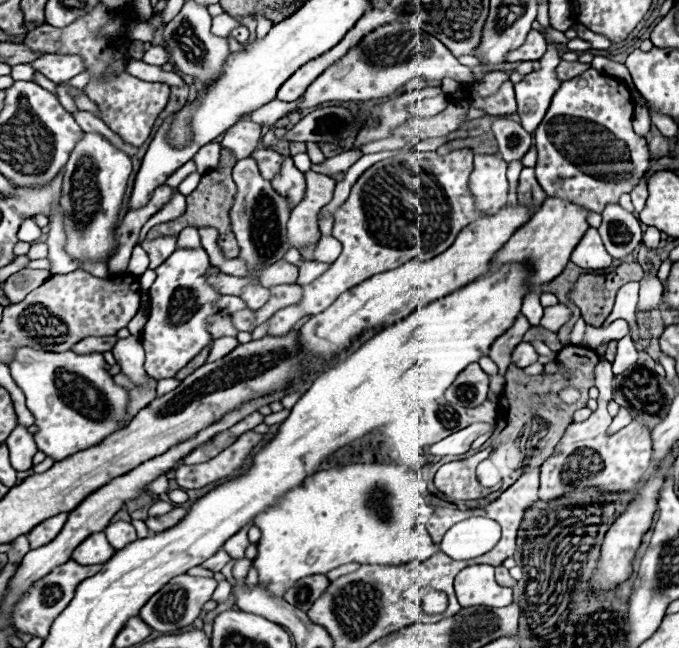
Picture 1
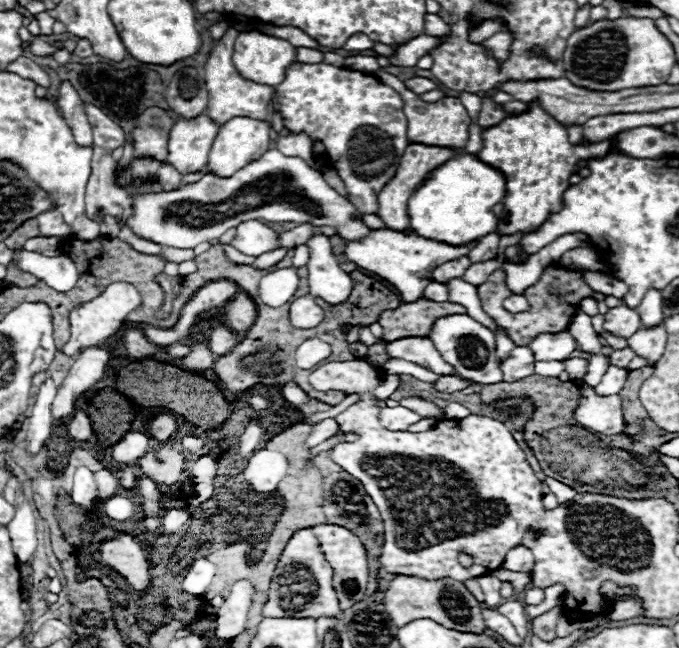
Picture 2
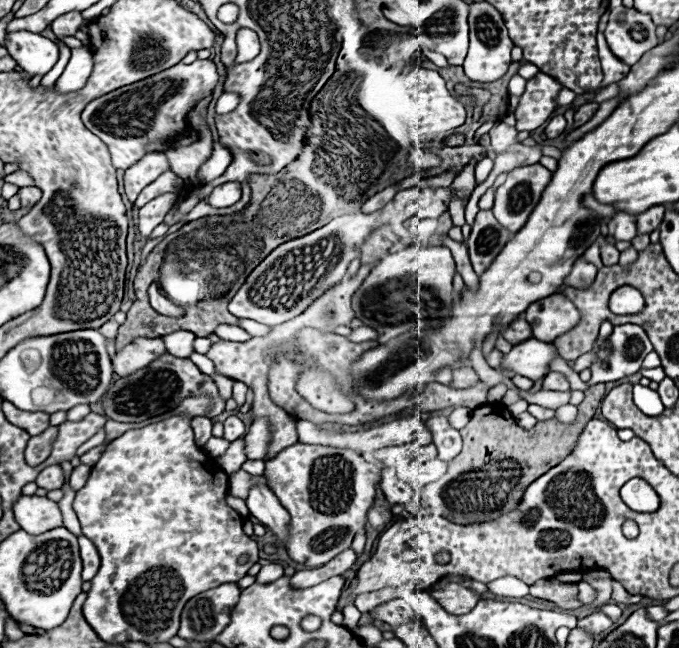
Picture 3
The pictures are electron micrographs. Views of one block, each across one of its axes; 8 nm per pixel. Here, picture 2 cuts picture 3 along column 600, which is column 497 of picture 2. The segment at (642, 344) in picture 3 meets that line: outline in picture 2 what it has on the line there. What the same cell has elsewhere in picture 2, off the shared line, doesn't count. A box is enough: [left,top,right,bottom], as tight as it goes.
[428,314,502,384]

